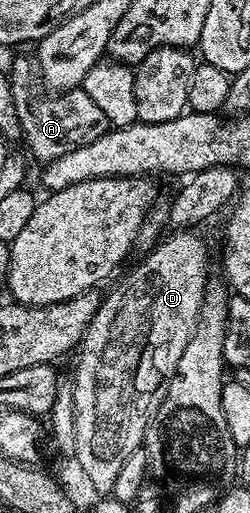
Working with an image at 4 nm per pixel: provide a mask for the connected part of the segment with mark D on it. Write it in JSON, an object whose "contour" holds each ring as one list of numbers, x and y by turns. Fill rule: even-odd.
{"contour":[[176,229,149,252,143,263,138,263,114,288,105,292,96,317,82,338,78,368,74,371,75,437,72,454,78,458,86,479,98,493,113,492,116,477,124,461,143,446,146,426,154,418,154,411,168,393,170,378,184,357,184,345,198,325,198,310,206,298,206,243,194,229]]}

